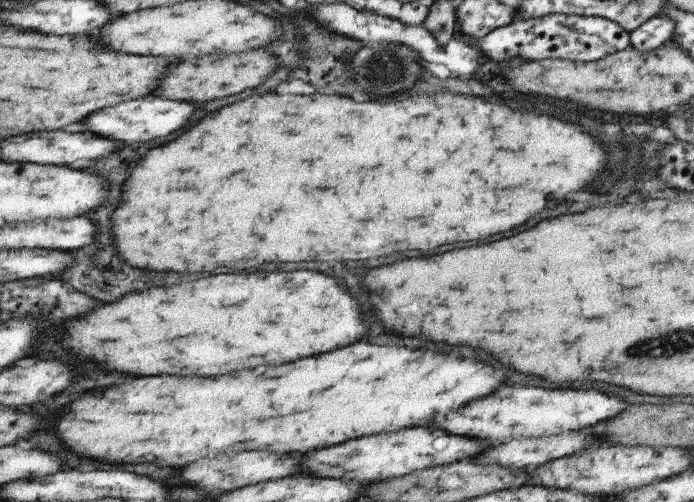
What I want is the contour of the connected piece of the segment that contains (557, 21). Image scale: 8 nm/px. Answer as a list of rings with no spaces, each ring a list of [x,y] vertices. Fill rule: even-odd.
[[[551,13],[545,16],[513,20],[475,40],[482,54],[499,65],[521,58],[523,62],[543,59],[589,62],[629,47],[629,32],[612,20]]]

